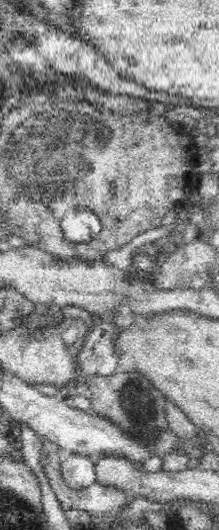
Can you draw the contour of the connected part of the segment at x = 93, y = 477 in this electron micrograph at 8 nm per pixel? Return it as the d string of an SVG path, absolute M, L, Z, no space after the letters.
M66 453L63 455L61 472L67 486L81 490L97 480L96 466L95 460L87 455Z

